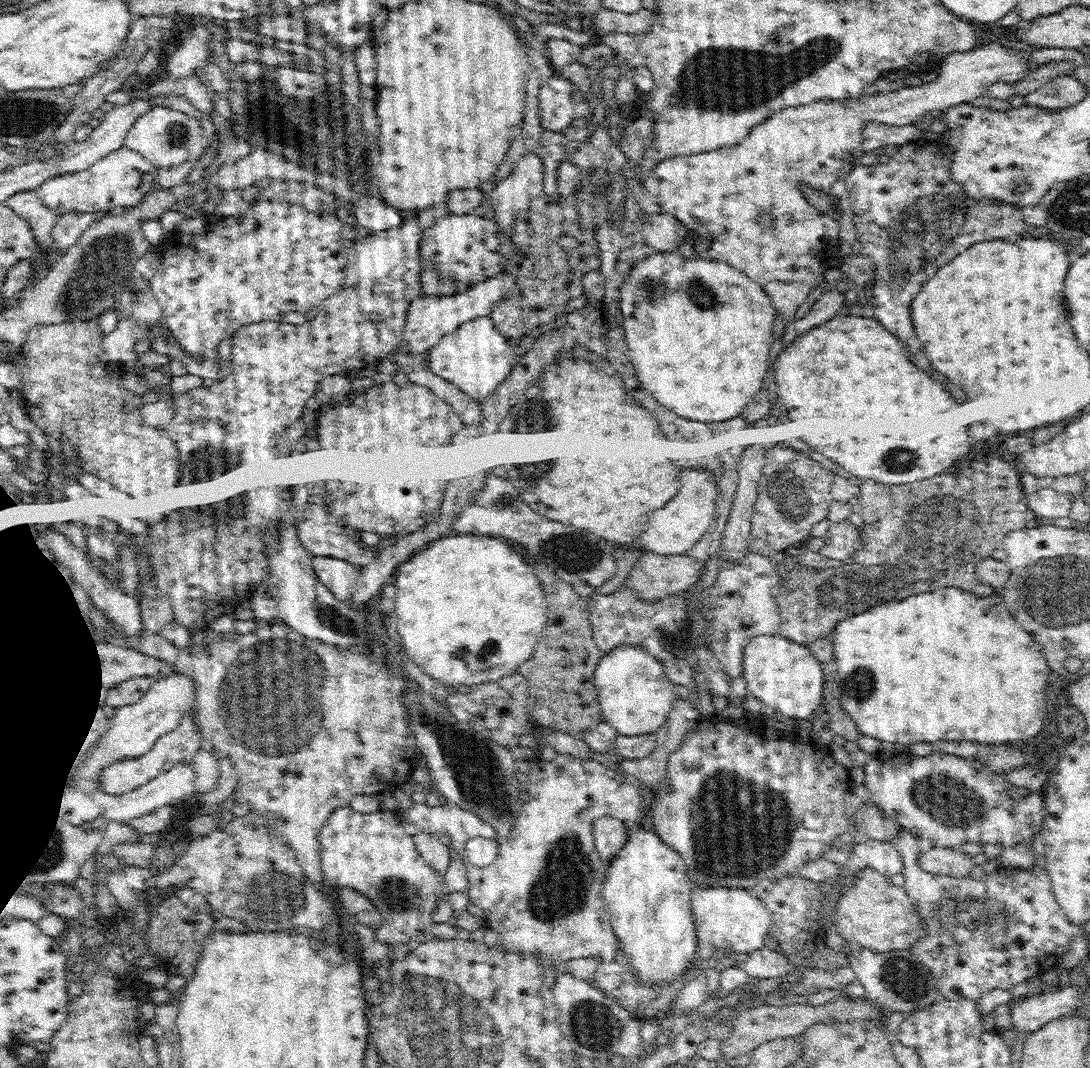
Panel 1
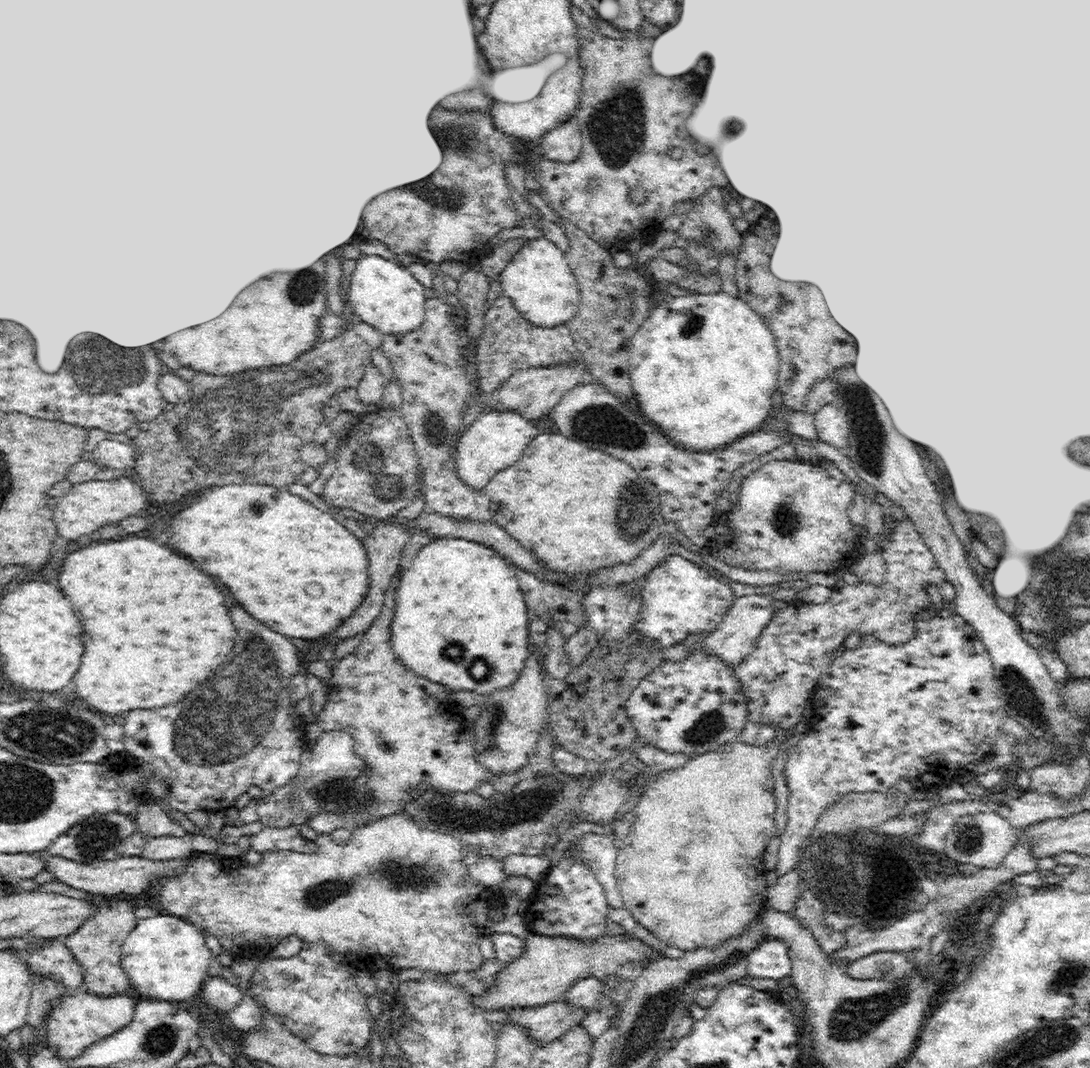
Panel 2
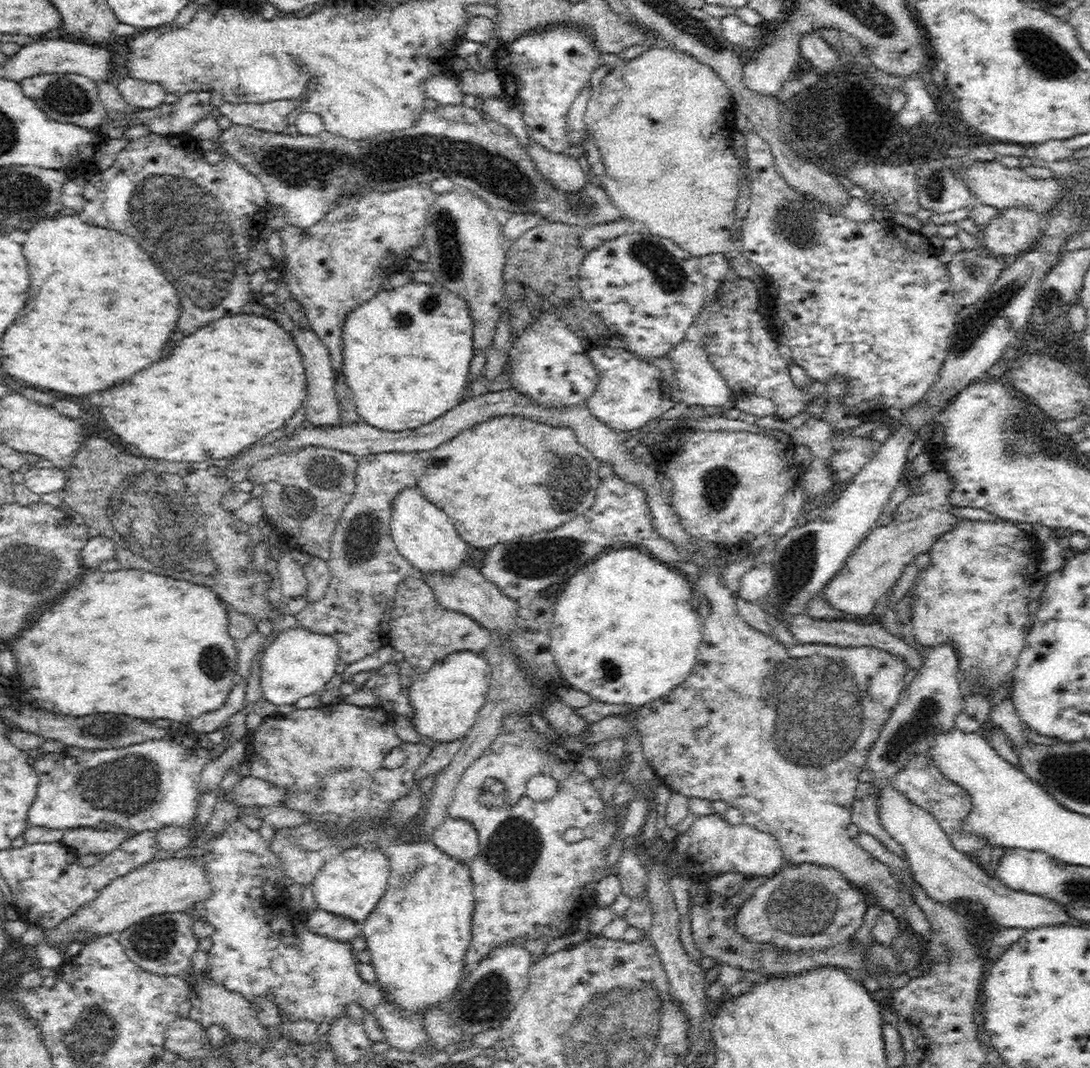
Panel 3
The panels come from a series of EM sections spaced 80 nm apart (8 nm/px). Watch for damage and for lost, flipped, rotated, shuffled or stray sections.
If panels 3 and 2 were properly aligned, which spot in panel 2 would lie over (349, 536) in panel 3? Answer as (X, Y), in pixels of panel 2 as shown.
(420, 427)

